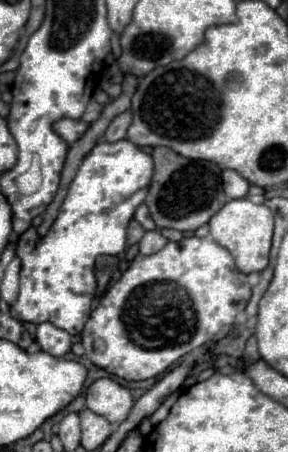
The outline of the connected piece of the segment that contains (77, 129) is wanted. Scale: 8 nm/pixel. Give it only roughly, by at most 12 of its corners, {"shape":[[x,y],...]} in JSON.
{"shape":[[58,119],[54,133],[66,143],[74,143],[88,129],[78,119]]}

